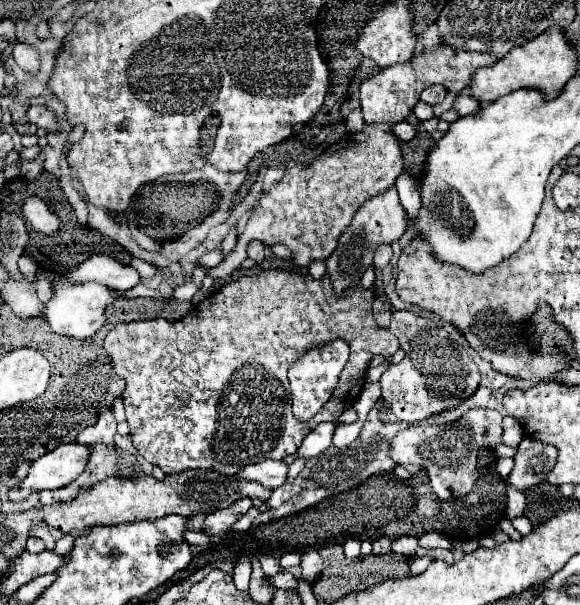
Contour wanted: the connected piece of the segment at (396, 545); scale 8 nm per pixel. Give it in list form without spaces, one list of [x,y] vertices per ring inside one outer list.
[[[403,535],[403,537],[395,537],[395,539],[393,539],[393,553],[405,555],[405,557],[413,557],[415,551],[417,551],[417,547],[419,547],[417,537]]]

